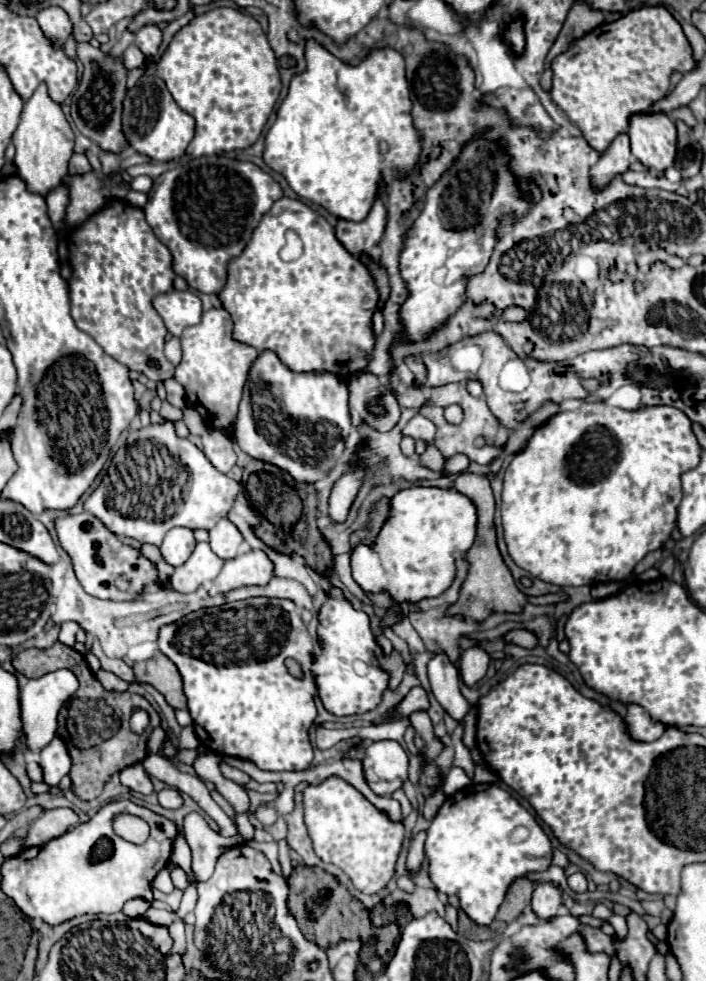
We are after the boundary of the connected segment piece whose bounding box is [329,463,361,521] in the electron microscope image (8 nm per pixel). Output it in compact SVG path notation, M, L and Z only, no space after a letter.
M355 463L351 465L353 471L347 471L333 487L331 497L329 497L329 515L333 521L345 521L347 511L355 499L355 493L361 485L361 471L355 467Z

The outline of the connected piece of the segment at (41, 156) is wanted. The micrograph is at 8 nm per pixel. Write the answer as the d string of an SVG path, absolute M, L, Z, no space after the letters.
M39 85L33 97L25 103L23 113L21 113L21 123L17 131L13 133L13 143L15 143L15 165L17 173L27 185L27 191L35 195L49 195L53 187L61 187L63 179L67 177L67 165L73 155L73 131L61 111L61 105L49 99L47 87Z

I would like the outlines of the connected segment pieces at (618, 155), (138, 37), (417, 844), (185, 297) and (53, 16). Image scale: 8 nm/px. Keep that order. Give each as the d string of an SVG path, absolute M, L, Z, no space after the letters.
M621 133L615 137L615 141L609 145L609 149L601 155L597 165L591 169L593 185L605 185L609 183L609 177L617 177L629 169L629 157L631 157L631 147L629 147L629 137L627 133Z
M145 25L135 33L135 45L143 51L145 57L155 55L161 41L163 41L163 31L157 25Z
M419 833L419 835L413 839L413 845L411 845L409 855L407 855L407 869L409 869L409 871L417 871L417 867L419 867L421 861L423 861L423 839L425 839L425 833Z
M177 291L157 295L153 299L153 307L161 315L165 327L171 335L179 337L181 331L189 325L197 325L201 321L201 299L191 291Z
M45 7L45 11L39 11L35 19L39 21L45 35L53 39L55 47L63 47L65 39L73 31L73 23L69 23L69 15L61 11L61 7Z

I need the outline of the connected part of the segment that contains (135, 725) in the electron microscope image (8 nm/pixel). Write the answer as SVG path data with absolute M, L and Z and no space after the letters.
M137 709L135 713L133 713L133 717L130 719L130 727L134 733L141 734L145 731L145 729L149 725L149 717L147 717L147 713L145 711L141 711L141 709Z

